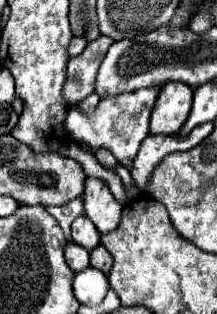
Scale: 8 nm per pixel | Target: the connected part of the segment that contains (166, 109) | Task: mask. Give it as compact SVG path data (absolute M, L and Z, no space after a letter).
M168 82L160 88L150 118L150 134L176 134L192 108L192 88L182 82Z

